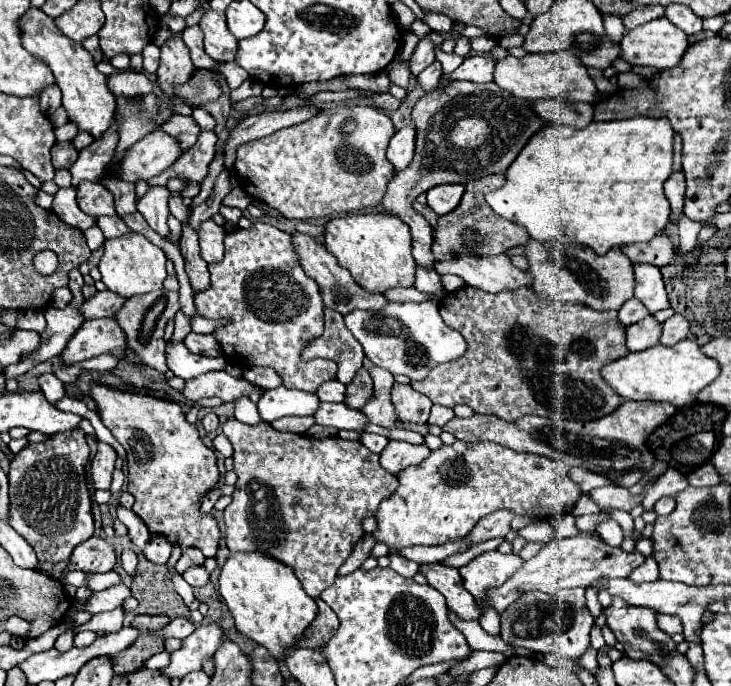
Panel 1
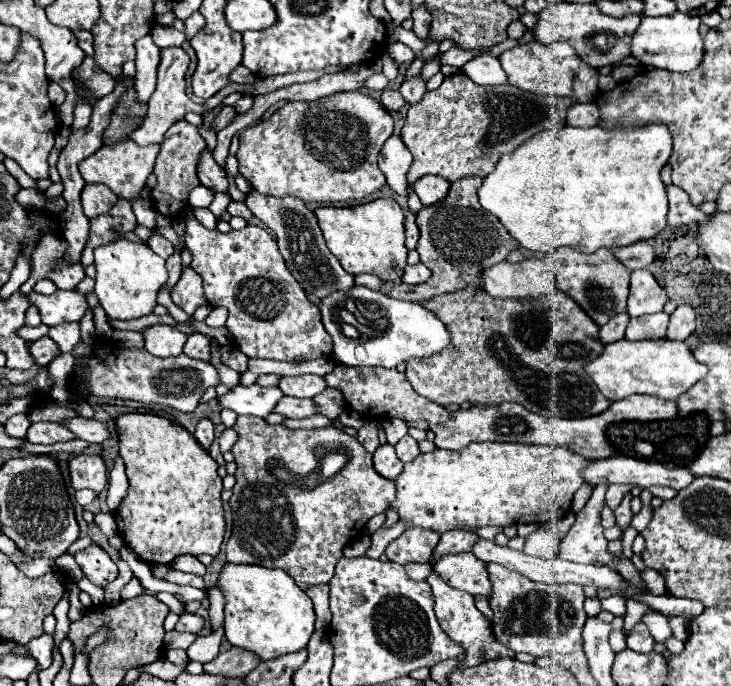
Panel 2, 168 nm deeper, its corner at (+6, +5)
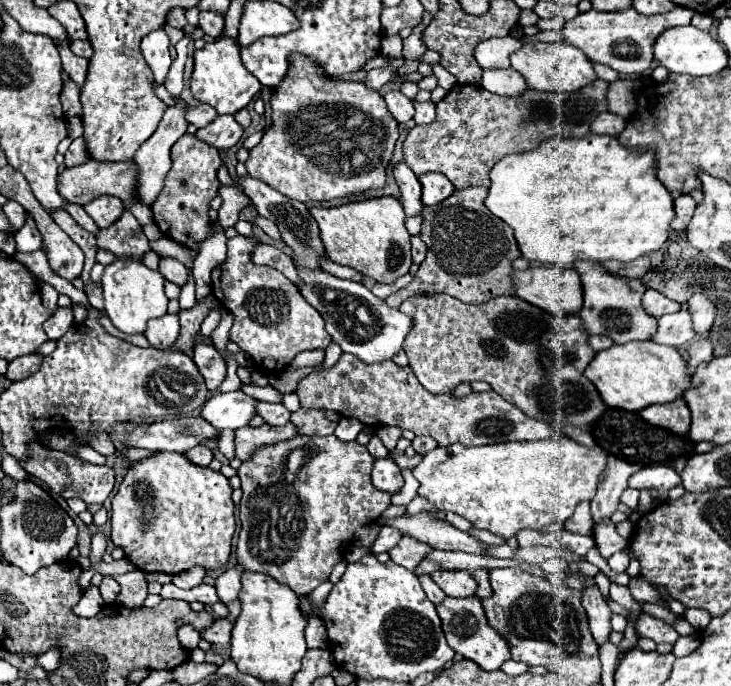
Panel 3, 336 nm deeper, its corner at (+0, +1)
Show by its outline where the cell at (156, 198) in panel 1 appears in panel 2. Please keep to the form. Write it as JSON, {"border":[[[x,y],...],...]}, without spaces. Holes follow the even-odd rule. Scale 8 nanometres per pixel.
{"border":[[[157,228],[153,230],[153,236],[147,240],[147,244],[149,244],[151,250],[153,250],[155,254],[159,254],[163,260],[167,260],[167,256],[171,256],[171,252],[173,252],[173,244],[171,244],[167,238],[163,238],[163,236],[157,232]]]}

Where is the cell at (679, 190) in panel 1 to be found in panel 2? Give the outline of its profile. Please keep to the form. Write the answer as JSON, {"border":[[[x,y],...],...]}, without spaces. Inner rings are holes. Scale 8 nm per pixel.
{"border":[[[671,184],[667,186],[667,196],[669,196],[669,212],[667,212],[667,226],[679,228],[685,224],[697,224],[707,220],[709,216],[701,212],[699,208],[691,208],[687,192],[683,192],[679,186]]]}

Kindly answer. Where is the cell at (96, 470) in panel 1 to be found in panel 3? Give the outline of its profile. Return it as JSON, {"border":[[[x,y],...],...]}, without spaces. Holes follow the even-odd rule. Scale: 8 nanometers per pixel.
{"border":[[[49,450],[49,456],[43,462],[33,460],[33,464],[25,464],[25,470],[41,480],[51,492],[63,498],[81,498],[85,504],[103,504],[115,484],[115,472],[111,466],[93,466],[89,462],[81,462],[79,458],[71,458],[69,454],[55,450]]]}

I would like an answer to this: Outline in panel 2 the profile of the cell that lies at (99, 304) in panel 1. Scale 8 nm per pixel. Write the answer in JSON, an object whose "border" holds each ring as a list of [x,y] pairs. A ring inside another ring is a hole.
{"border":[[[57,290],[51,296],[45,294],[37,294],[31,292],[29,294],[29,304],[37,306],[43,324],[47,326],[59,326],[63,322],[79,322],[89,304],[87,304],[87,296],[81,292],[61,292]]]}

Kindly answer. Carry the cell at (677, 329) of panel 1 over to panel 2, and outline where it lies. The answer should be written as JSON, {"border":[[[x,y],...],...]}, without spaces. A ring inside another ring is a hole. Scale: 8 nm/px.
{"border":[[[681,304],[675,308],[669,320],[667,336],[669,340],[687,340],[695,332],[695,312],[689,304]]]}

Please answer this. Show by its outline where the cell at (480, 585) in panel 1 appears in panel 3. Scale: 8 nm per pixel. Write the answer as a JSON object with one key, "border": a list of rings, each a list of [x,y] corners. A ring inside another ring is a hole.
{"border":[[[433,572],[433,582],[453,598],[473,596],[477,590],[477,582],[469,572]]]}

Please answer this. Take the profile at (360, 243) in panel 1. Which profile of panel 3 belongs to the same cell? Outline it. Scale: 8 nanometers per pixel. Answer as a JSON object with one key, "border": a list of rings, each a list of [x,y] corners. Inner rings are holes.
{"border":[[[367,198],[335,208],[311,208],[309,212],[321,230],[325,252],[335,264],[349,266],[383,284],[393,284],[409,272],[413,264],[409,248],[411,234],[405,228],[405,212],[397,198]]]}

